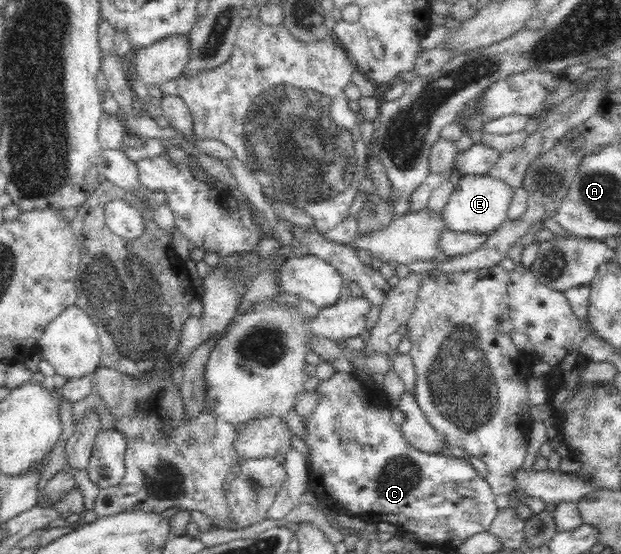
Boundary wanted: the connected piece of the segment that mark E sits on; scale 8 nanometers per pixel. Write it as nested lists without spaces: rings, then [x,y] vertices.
[[[488,174],[464,175],[456,179],[456,188],[440,213],[448,230],[471,235],[489,235],[508,219],[512,188]]]

